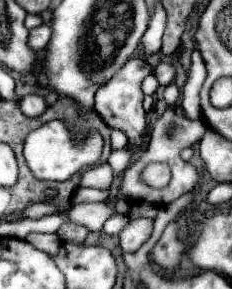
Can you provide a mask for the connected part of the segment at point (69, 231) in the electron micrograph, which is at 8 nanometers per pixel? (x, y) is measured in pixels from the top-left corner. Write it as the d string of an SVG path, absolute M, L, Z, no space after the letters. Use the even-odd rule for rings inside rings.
M60 227L60 231L58 231L58 237L62 241L82 243L82 239L86 239L86 235L88 235L86 227Z

